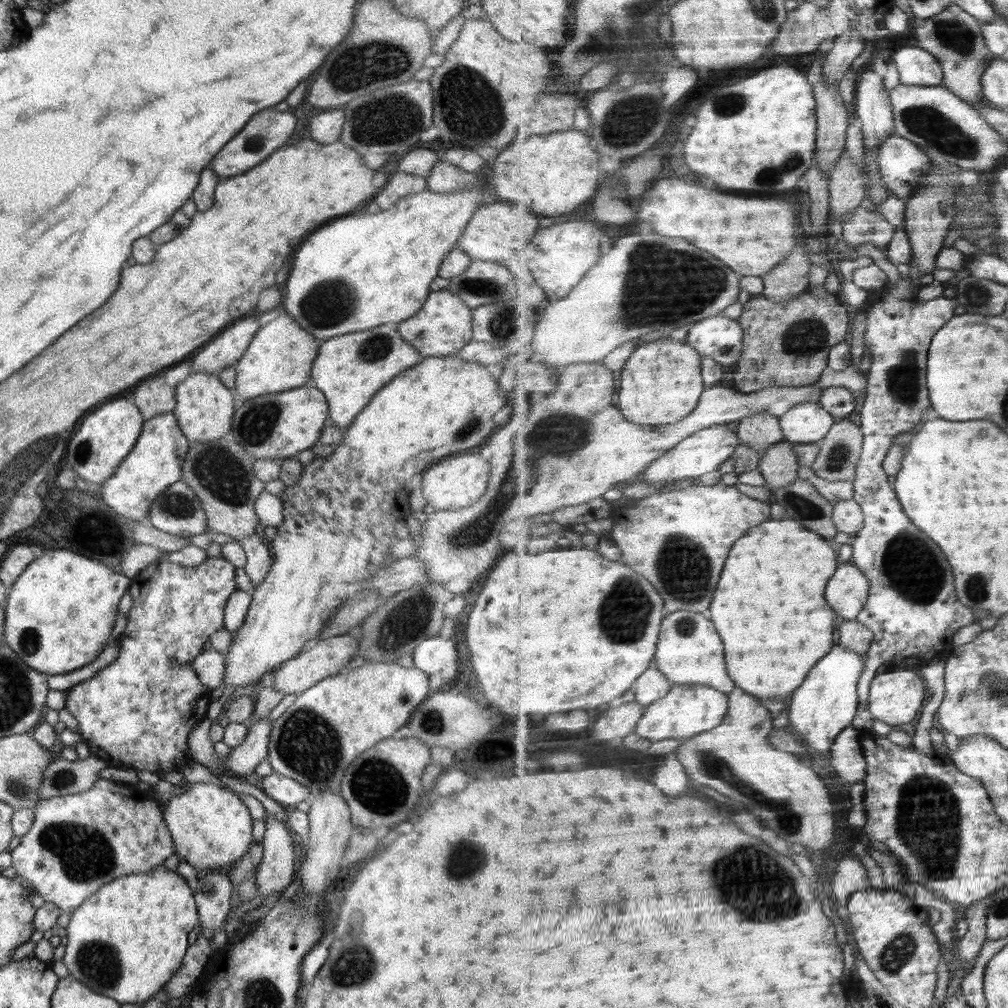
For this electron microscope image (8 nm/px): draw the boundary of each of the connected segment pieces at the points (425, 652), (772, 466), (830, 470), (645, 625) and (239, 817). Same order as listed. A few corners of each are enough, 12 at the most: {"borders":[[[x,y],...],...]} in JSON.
{"borders":[[[426,639],[412,653],[414,666],[450,682],[458,672],[452,640]],[[795,443],[771,446],[760,469],[775,488],[800,479]],[[839,420],[820,443],[816,474],[854,481],[863,427]],[[590,548],[506,549],[466,618],[488,702],[598,708],[666,602]],[[185,784],[163,808],[176,856],[199,873],[236,863],[253,818],[233,792]]]}

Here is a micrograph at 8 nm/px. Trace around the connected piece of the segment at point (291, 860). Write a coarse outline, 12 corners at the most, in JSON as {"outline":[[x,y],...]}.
{"outline":[[268,817],[255,874],[262,898],[295,880],[288,824]]}

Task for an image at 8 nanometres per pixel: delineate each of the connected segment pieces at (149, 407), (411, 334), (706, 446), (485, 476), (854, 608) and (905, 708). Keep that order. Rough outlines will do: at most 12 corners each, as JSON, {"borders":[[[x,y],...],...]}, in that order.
{"borders":[[[164,376],[134,392],[144,420],[175,409],[175,387]],[[432,291],[398,332],[422,358],[451,356],[473,340],[457,294]],[[715,424],[653,462],[642,478],[662,488],[720,470],[739,434]],[[483,450],[446,458],[422,474],[433,510],[472,506],[487,489]],[[852,560],[839,564],[827,588],[844,620],[869,603],[870,578]],[[911,666],[871,687],[871,711],[887,724],[920,716],[931,691]]]}

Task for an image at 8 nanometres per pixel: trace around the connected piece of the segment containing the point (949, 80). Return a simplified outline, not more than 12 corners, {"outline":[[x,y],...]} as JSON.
{"outline":[[960,5],[918,28],[943,85],[971,105],[999,56],[979,18]]}

